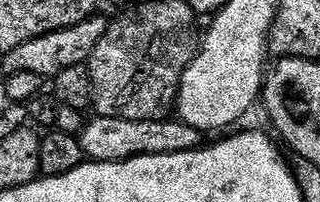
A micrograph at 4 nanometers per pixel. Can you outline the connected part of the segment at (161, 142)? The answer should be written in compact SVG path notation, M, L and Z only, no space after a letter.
M94 116L86 120L79 140L86 158L91 161L126 161L147 155L171 155L192 149L200 149L203 135L195 127L187 127L180 119L160 121L132 121Z

